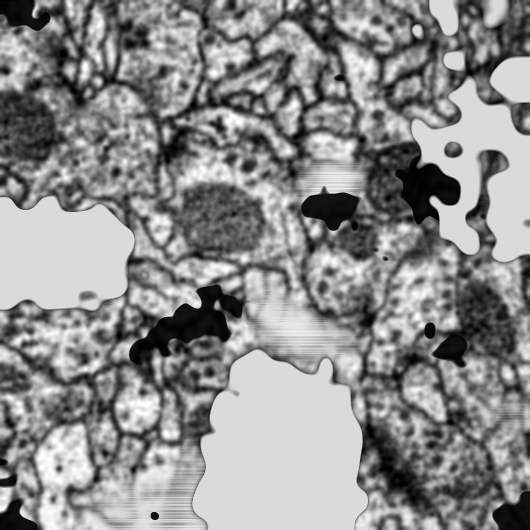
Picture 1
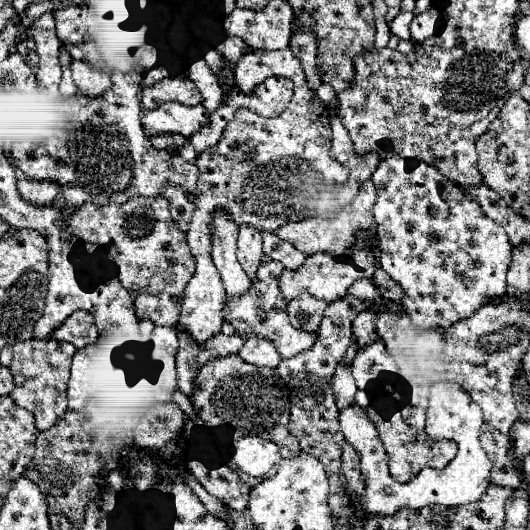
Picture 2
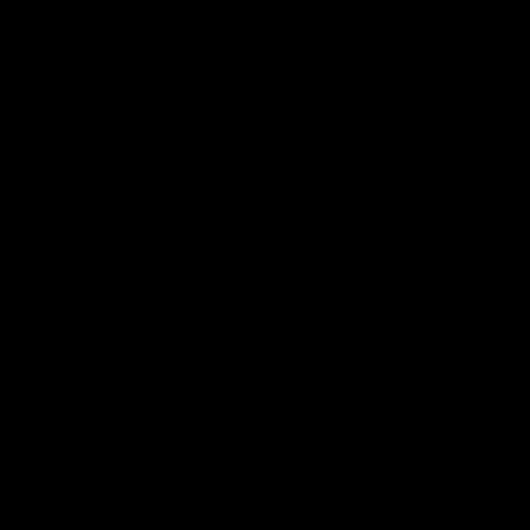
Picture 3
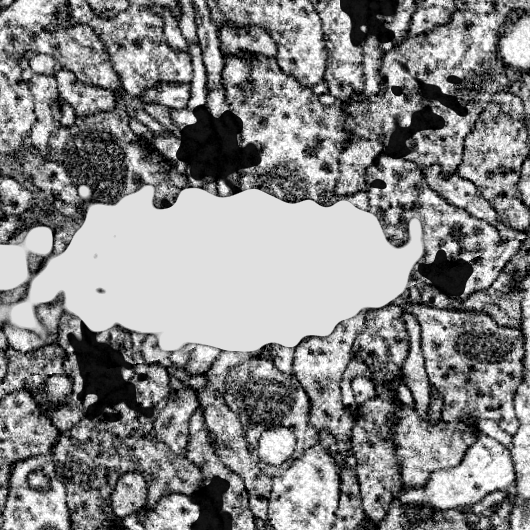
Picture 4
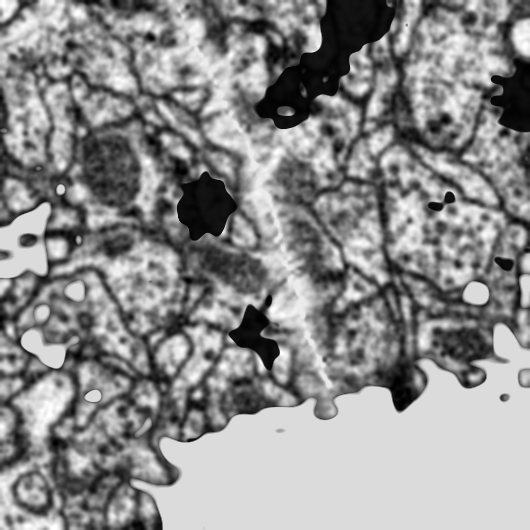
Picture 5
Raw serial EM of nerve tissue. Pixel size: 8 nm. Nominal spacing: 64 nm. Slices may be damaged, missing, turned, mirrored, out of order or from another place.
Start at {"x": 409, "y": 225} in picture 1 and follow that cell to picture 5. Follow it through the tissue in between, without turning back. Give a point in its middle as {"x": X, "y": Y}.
{"x": 148, "y": 278}

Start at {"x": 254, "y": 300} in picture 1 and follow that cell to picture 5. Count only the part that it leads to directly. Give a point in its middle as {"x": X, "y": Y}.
{"x": 242, "y": 234}

